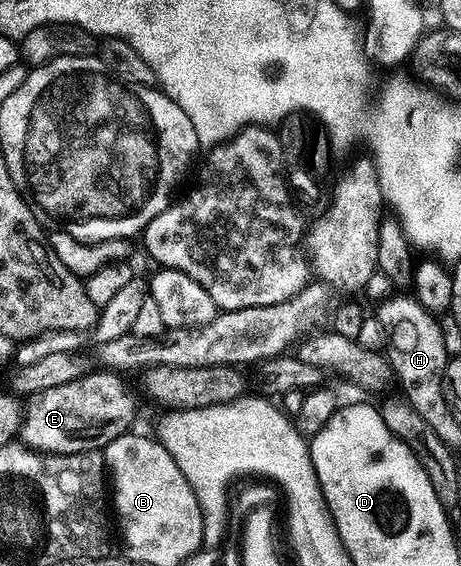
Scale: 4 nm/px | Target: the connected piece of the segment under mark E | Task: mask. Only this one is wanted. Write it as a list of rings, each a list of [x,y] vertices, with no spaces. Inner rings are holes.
[[[113,371],[83,372],[81,377],[72,379],[72,383],[60,383],[60,387],[51,387],[48,391],[34,393],[25,398],[22,409],[20,430],[21,444],[28,449],[37,449],[40,453],[92,453],[105,450],[112,439],[127,432],[134,421],[134,397],[126,390],[121,376]]]

